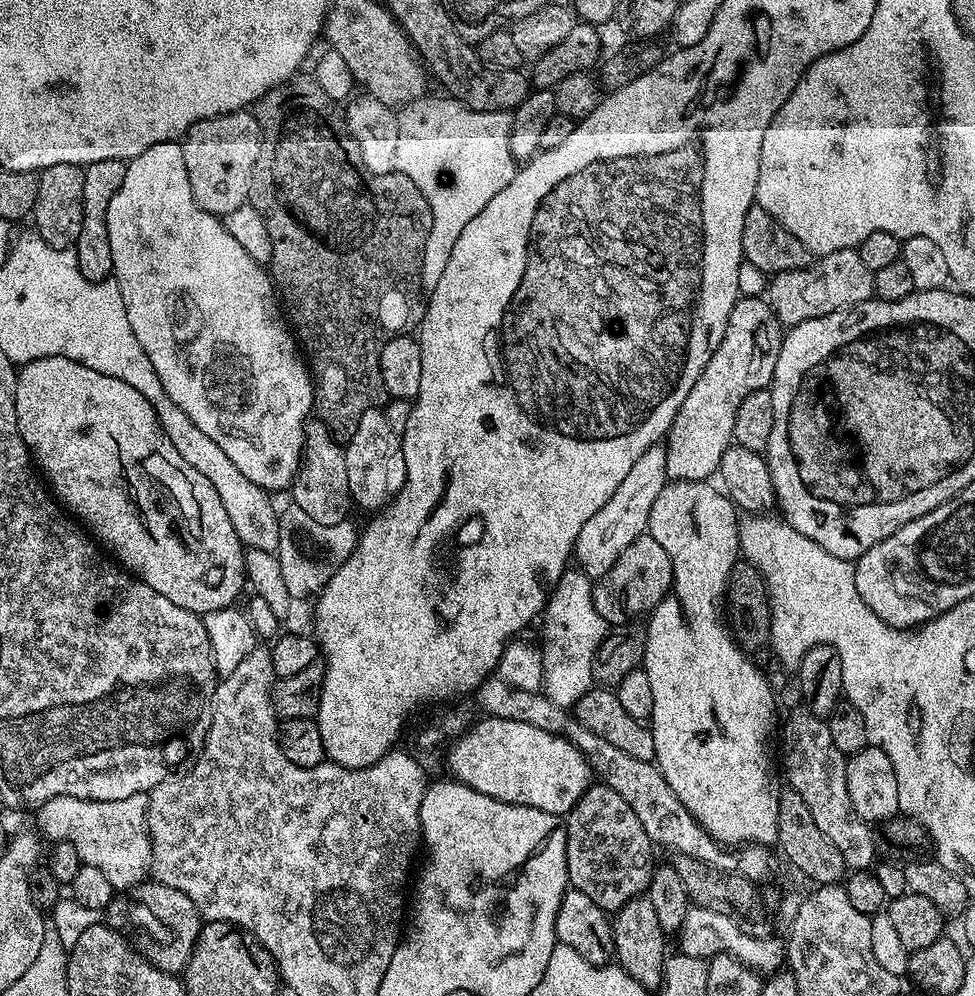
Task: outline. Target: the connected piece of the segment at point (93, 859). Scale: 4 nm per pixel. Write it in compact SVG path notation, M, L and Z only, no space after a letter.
M143 792L117 800L83 800L59 796L39 805L35 813L39 831L52 842L70 842L78 850L81 864L98 866L110 886L131 890L149 879L152 840L148 837L148 797Z

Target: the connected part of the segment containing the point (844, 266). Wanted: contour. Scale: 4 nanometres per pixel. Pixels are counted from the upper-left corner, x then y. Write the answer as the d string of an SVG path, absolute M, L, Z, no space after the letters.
M847 248L846 250L838 250L834 254L826 254L813 259L806 268L775 273L771 277L766 299L768 305L774 310L780 325L791 326L806 322L810 318L822 318L826 314L834 314L840 308L849 308L855 304L861 304L863 300L871 300L875 291L874 273L868 269L866 262L862 262L857 249Z

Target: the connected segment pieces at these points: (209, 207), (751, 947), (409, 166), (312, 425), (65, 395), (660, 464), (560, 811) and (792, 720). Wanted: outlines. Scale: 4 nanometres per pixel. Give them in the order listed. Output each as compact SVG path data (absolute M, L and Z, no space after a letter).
M251 111L227 112L191 124L182 137L182 158L190 174L194 202L210 214L229 216L248 203L252 171L260 157L260 127Z
M695 906L689 907L686 918L678 933L680 939L679 951L685 956L733 956L747 968L752 968L761 977L767 978L774 972L779 972L786 964L786 944L783 939L776 940L775 935L766 938L754 938L746 934L726 914L717 914L715 910L706 910Z
M443 95L430 96L411 100L396 117L396 172L408 176L430 202L432 225L420 271L420 283L428 290L438 286L438 278L450 262L450 250L454 250L458 234L466 230L466 222L474 222L486 210L486 202L494 194L502 194L518 171L518 162L510 154L512 112L479 112Z
M310 418L304 424L304 450L300 471L292 481L291 503L298 505L324 527L334 526L349 519L348 504L353 503L346 478L346 458L341 441L318 418Z
M65 356L38 358L34 362L23 365L17 371L16 417L18 418L18 430L22 434L22 442L26 442L37 469L50 485L55 499L115 557L121 568L143 580L146 586L150 586L150 590L158 590L158 594L170 598L174 606L182 606L182 610L190 610L197 614L223 613L224 608L230 607L239 598L240 591L246 588L244 566L246 548L240 543L238 534L226 515L226 506L222 506L222 498L218 498L218 490L210 486L206 474L198 474L198 470L194 470L194 466L190 466L190 462L186 462L186 458L182 458L182 454L174 450L174 442L170 442L170 438L164 432L164 427L160 425L160 415L141 392L134 390L134 386L122 382L122 378L110 378L110 374L98 374L98 370L90 370L90 366L82 366L82 362L74 362Z
M663 443L650 446L634 467L622 478L618 490L610 494L610 502L582 526L582 534L578 534L574 549L574 560L579 571L585 572L589 578L598 578L618 562L618 554L634 542L634 538L645 535L648 532L650 522L650 510L654 510L654 502L658 502L658 494L662 494L664 485L669 483L668 471L666 470L667 447Z
M485 715L477 719L451 746L452 753L447 753L446 764L448 768L452 767L451 775L461 784L495 800L546 810L546 814L561 818L567 817L584 791L594 783L594 773L588 759L573 744L563 736L555 736L546 730L538 730L538 726L530 726L530 722L514 722Z
M797 706L784 724L782 772L788 775L787 787L802 794L802 802L806 802L818 830L822 830L838 854L842 854L845 869L868 870L877 863L878 853L872 840L873 829L858 818L850 802L850 790L846 790L847 765L842 750L838 750L838 746L834 746L834 738L830 738L827 719L814 715L808 708Z

